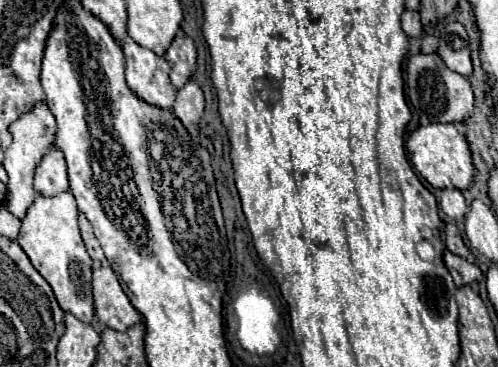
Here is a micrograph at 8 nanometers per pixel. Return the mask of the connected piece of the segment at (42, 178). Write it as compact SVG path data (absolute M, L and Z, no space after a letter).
M52 146L36 166L34 174L34 188L46 196L60 194L68 190L68 174L66 174L66 160L64 154Z

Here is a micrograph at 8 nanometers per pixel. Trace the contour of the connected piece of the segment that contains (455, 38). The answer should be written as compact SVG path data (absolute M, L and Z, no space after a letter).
M448 22L440 30L440 46L438 54L444 60L448 68L462 76L472 74L472 62L470 62L470 46L468 46L468 34L460 22Z

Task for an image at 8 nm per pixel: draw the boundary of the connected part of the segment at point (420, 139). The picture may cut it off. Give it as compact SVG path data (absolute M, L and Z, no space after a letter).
M428 124L428 126L420 126L416 128L406 142L406 150L410 156L410 162L414 164L414 168L422 174L422 178L432 186L432 188L458 188L458 190L466 190L472 174L474 174L474 166L470 160L470 150L468 150L468 142L466 138L454 128L454 124Z

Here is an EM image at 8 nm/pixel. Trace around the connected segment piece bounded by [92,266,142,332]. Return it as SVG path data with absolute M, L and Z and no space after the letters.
M110 266L94 268L92 296L94 296L96 318L112 330L124 332L142 320L140 314L132 308L126 294L122 292L118 278Z

